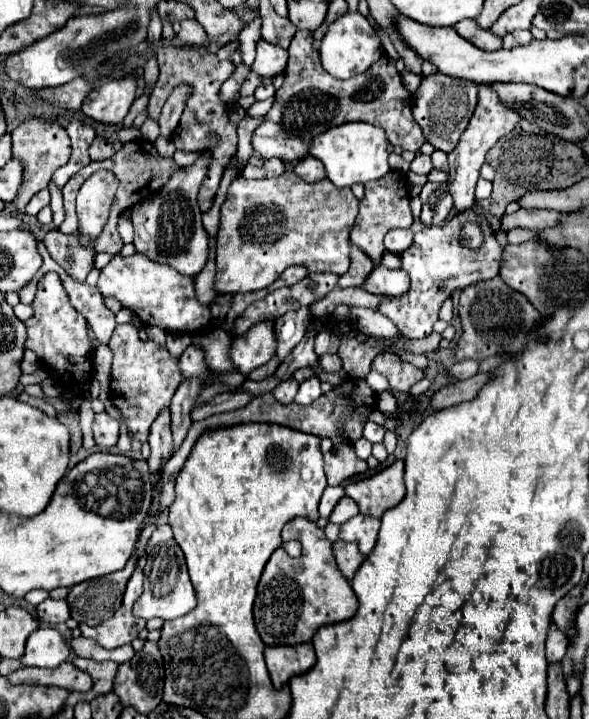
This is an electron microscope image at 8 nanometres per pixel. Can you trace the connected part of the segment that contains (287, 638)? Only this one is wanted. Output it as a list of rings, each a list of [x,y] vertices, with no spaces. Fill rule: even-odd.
[[[303,517],[289,521],[283,527],[283,541],[299,541],[301,555],[289,557],[283,547],[273,551],[257,587],[253,607],[255,627],[265,645],[311,643],[317,629],[351,619],[357,611],[357,597],[335,563],[333,543],[315,521]]]

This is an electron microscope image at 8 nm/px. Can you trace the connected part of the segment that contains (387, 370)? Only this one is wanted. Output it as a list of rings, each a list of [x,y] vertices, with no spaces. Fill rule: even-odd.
[[[391,353],[377,355],[373,359],[371,369],[385,375],[391,383],[391,391],[395,391],[395,393],[409,393],[409,389],[425,377],[421,369],[417,369],[409,363],[403,363],[397,355],[391,355]]]

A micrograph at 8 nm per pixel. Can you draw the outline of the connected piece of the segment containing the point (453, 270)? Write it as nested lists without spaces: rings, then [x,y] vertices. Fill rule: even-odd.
[[[469,209],[465,213],[455,213],[445,225],[425,227],[415,235],[413,245],[401,253],[401,269],[405,269],[411,277],[411,289],[401,295],[381,303],[379,313],[389,317],[407,339],[423,339],[433,331],[433,323],[439,319],[439,309],[445,299],[449,299],[457,289],[465,289],[471,283],[493,279],[499,275],[503,247],[495,239],[495,231],[491,229],[485,215]],[[465,221],[479,221],[485,229],[485,241],[479,249],[469,249],[459,243],[459,227]]]

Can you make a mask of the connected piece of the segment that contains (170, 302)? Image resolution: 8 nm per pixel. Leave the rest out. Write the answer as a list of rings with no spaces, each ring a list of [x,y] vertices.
[[[135,253],[131,257],[115,255],[103,269],[97,281],[97,289],[103,297],[115,297],[123,307],[131,309],[143,325],[155,325],[165,331],[197,333],[211,325],[211,313],[195,297],[193,277],[179,275],[173,267],[149,261],[145,255]]]

